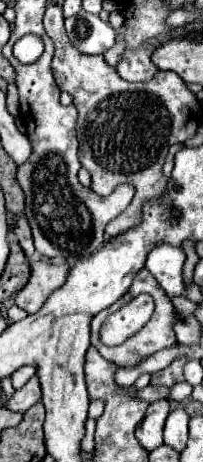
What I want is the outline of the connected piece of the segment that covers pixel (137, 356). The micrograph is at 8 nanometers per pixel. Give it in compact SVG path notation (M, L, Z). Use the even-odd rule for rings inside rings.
M140 270L138 276L134 276L134 284L132 284L130 290L126 292L126 296L122 296L122 298L120 298L118 302L114 302L110 308L102 310L102 312L92 320L92 344L100 350L100 354L102 354L106 360L110 360L110 362L114 362L114 364L118 364L118 366L122 366L122 368L124 368L124 366L134 366L134 364L142 362L144 358L152 356L154 352L176 344L176 336L174 336L174 330L172 330L172 324L174 324L174 306L172 306L170 298L168 298L166 292L158 286L158 282L154 280L154 276L150 276L150 272ZM142 292L148 292L148 294L154 298L154 302L156 302L156 308L154 308L152 318L144 324L142 330L138 330L136 334L132 334L130 338L126 338L122 344L118 344L118 346L106 346L106 344L102 344L102 342L100 342L100 326L102 326L102 322L104 322L112 312L116 312L116 310L122 308L124 304L128 304L128 300L136 298L136 296L142 294Z

